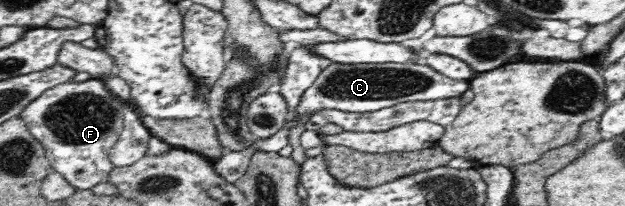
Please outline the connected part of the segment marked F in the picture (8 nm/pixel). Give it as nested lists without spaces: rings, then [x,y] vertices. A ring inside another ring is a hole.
[[[91,78],[45,90],[22,109],[19,117],[42,143],[51,170],[60,173],[70,186],[88,190],[106,180],[114,168],[109,152],[124,129],[123,108],[103,80]]]

